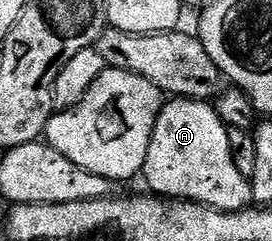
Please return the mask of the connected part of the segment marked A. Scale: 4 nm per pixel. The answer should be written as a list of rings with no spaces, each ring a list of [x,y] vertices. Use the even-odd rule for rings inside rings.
[[[173,98],[162,107],[153,127],[143,180],[149,183],[150,193],[162,198],[204,204],[221,212],[241,212],[254,203],[250,177],[239,174],[231,154],[229,128],[216,107],[203,100]]]

